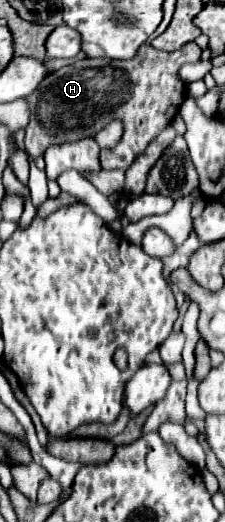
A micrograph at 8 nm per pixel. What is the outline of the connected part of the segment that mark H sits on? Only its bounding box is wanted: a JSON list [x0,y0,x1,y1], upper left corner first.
[24,41,202,171]

